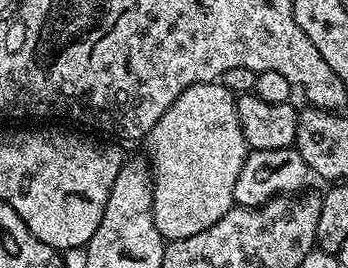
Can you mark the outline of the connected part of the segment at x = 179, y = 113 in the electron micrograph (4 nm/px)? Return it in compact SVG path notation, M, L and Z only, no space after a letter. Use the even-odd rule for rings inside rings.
M218 80L199 82L186 88L186 92L182 92L166 112L162 112L162 120L150 128L146 139L146 158L153 176L152 211L154 224L164 239L198 236L198 232L206 232L210 224L218 224L218 220L232 209L234 180L238 180L238 172L242 172L242 164L250 152L246 136L242 134L242 124L238 124L236 99L237 95L230 93Z

